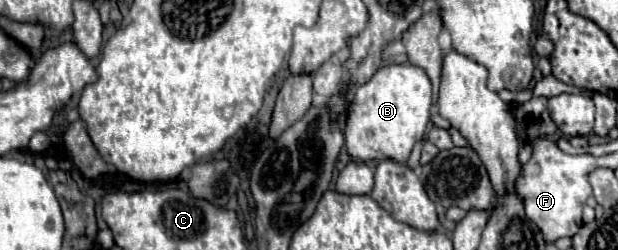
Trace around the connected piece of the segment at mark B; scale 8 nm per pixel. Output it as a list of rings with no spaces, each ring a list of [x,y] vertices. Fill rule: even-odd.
[[[411,63],[387,65],[371,81],[357,87],[345,121],[345,145],[351,157],[361,161],[393,159],[405,163],[413,145],[423,139],[431,115],[431,81],[423,69]]]

